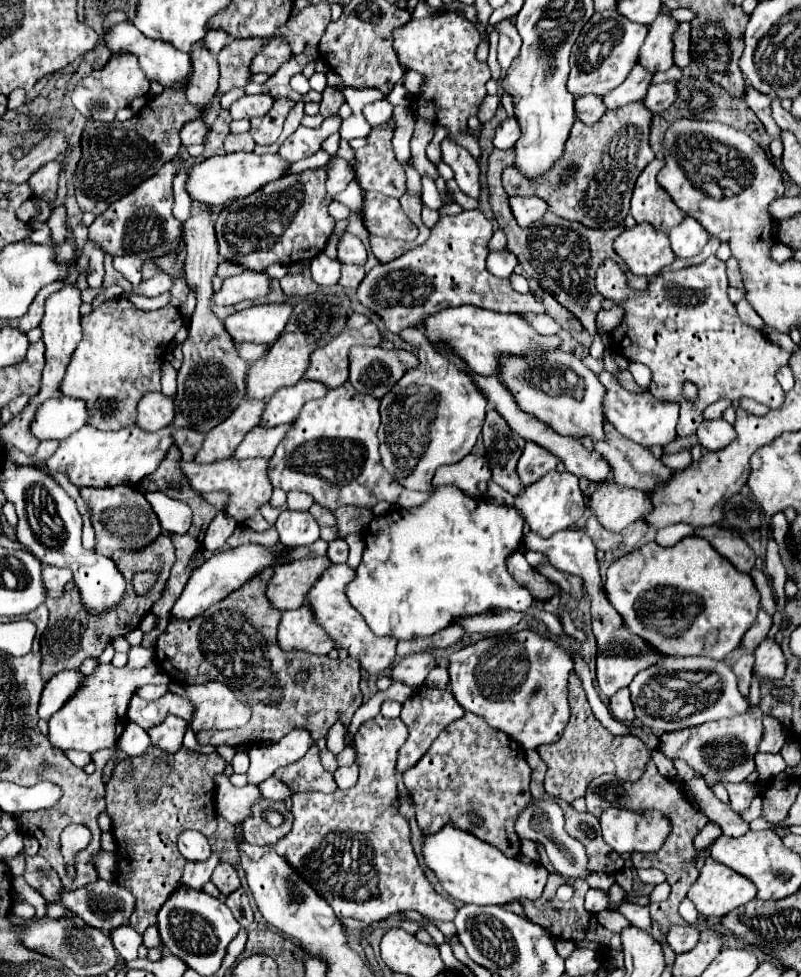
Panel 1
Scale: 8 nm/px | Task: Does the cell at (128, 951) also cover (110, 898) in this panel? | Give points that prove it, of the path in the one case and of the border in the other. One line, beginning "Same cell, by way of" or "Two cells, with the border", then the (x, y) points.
Two cells, with the border (108, 934), (113, 929), (115, 929), (116, 926), (130, 924)

